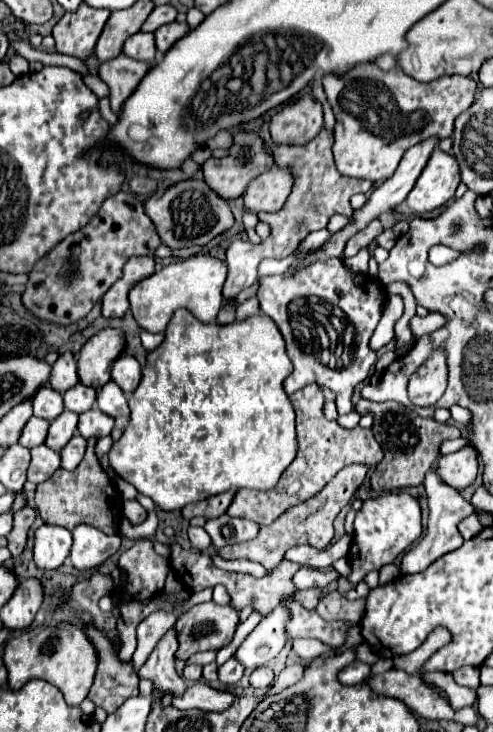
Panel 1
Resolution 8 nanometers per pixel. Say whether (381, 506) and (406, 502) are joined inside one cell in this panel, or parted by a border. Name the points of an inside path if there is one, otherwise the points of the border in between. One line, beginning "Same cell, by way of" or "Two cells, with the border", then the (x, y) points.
Same cell, by way of (394, 502)

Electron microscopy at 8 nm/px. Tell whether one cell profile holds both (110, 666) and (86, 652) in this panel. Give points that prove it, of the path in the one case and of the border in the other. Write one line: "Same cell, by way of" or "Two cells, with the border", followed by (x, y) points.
Two cells, with the border (83, 626), (89, 640), (95, 643), (99, 657), (94, 682), (90, 687), (87, 698)

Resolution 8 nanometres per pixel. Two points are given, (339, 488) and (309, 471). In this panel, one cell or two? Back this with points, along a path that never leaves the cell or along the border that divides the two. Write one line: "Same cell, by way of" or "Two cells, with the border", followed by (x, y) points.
Two cells, with the border (305, 501), (323, 490), (336, 476), (338, 471), (353, 464)

